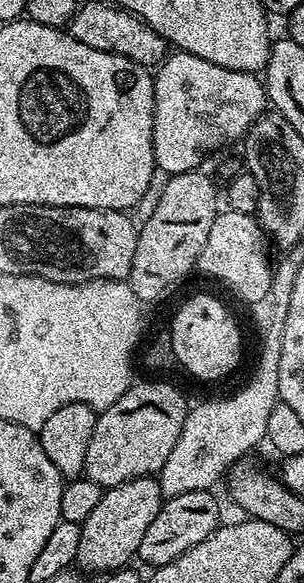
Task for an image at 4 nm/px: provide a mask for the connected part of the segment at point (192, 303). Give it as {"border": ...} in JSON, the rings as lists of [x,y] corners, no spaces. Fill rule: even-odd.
{"border":[[[195,293],[179,305],[169,326],[175,360],[203,381],[219,381],[239,365],[243,357],[243,333],[235,317],[211,293]]]}

